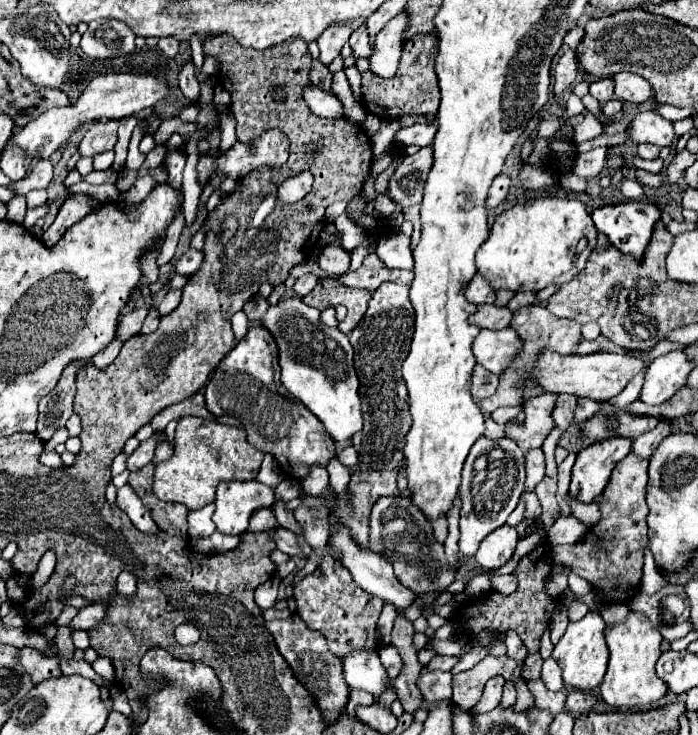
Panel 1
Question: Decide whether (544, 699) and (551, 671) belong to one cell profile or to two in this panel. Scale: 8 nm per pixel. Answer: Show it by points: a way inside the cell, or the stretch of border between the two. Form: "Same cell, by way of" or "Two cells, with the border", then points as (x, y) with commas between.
Two cells, with the border (540, 678), (544, 681), (547, 689), (553, 692), (560, 692), (566, 689)

